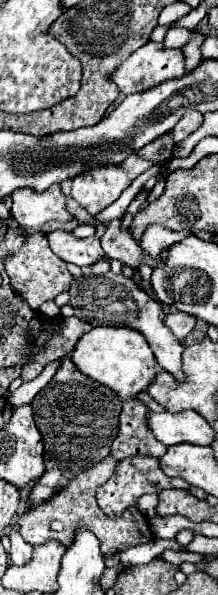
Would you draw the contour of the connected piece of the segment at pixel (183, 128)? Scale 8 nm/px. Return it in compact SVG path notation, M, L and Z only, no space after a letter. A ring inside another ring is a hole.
M186 111L184 117L176 123L176 127L172 129L172 137L176 143L180 143L184 137L188 137L190 133L194 133L198 127L202 125L202 113L198 111Z

